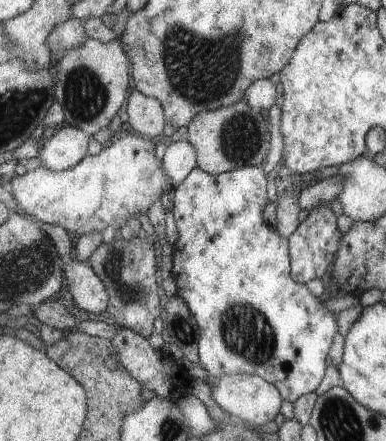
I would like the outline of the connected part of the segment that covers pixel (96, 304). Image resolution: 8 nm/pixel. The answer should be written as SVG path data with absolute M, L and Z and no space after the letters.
M66 261L65 276L74 306L99 316L107 308L107 293L99 277L84 261Z

